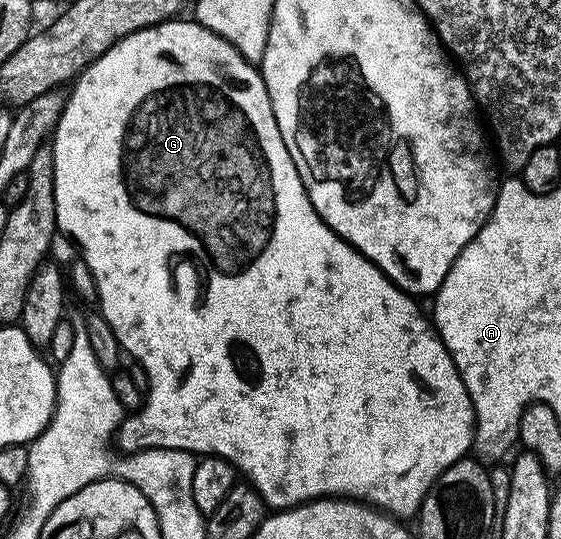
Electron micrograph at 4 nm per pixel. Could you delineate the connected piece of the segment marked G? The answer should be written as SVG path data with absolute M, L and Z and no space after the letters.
M183 17L168 19L165 23L158 23L156 27L146 27L137 33L125 36L121 41L114 43L106 53L97 57L74 80L63 104L63 112L59 118L59 124L54 129L53 138L49 146L53 153L53 193L55 194L55 221L60 232L63 231L69 238L75 239L80 247L81 257L89 265L93 273L93 281L97 281L97 311L109 321L113 333L117 337L120 347L128 356L131 355L147 370L147 379L151 382L149 398L139 408L135 419L124 422L113 436L113 443L124 455L136 455L138 451L153 451L157 445L169 451L190 451L196 457L216 455L235 466L236 472L245 474L246 482L252 484L257 494L263 498L268 508L275 511L285 511L288 507L298 507L313 499L324 497L346 497L356 501L362 501L400 521L418 516L419 507L429 489L453 465L457 460L464 458L472 450L475 437L475 411L471 408L471 398L461 381L461 377L455 368L455 362L451 360L451 354L445 349L445 345L439 339L439 333L435 330L432 320L423 316L423 311L418 307L416 300L407 292L402 291L396 283L389 281L373 261L369 261L356 247L346 243L341 236L313 209L313 205L307 196L305 185L297 173L297 165L293 165L293 157L289 157L289 149L281 137L281 129L277 129L277 117L273 117L273 105L269 101L267 86L263 80L260 68L253 63L247 63L229 41L217 37L209 29L205 29L200 23L188 21Z

